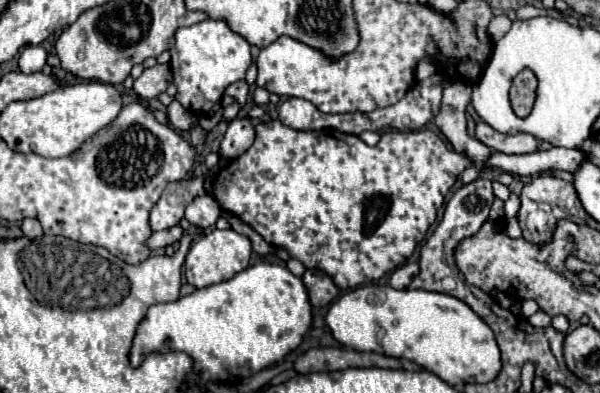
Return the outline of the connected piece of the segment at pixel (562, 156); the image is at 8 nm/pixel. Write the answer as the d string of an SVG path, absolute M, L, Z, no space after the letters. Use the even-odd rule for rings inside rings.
M550 148L550 150L536 150L530 154L520 154L520 156L508 156L508 154L492 154L488 160L488 168L494 166L502 172L518 174L518 176L534 176L540 172L548 170L568 170L574 172L582 160L584 160L582 150L570 150L570 148Z

